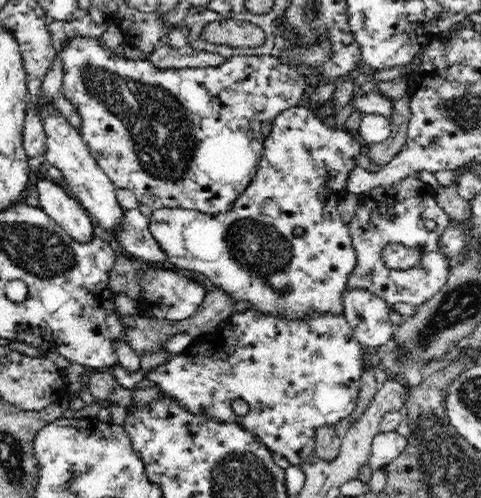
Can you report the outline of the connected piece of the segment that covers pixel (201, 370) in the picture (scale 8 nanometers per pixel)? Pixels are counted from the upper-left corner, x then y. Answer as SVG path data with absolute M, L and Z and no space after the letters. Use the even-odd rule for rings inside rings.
M237 309L197 344L182 353L173 354L164 364L148 372L141 368L128 372L119 362L108 371L119 386L124 388L134 389L138 382L150 380L159 386L162 393L176 397L191 412L206 413L208 417L222 421L235 421L258 436L272 453L278 453L291 465L300 467L307 459L315 457L315 432L318 428L336 425L343 418L348 418L354 410L362 384L360 376L364 361L363 345L353 335L352 327L344 316L323 315L296 323L290 319L264 316L251 309ZM206 339L215 339L220 346L204 345ZM238 399L247 402L248 414L240 416L235 413L234 402Z

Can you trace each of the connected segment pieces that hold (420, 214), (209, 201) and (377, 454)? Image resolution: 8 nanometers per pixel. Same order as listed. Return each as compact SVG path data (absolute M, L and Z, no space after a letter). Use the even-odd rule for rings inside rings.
M406 176L390 186L376 186L364 196L358 196L358 210L348 224L357 258L349 273L349 290L364 290L385 300L389 306L397 303L422 307L446 284L451 263L441 250L441 241L450 219L436 203L436 190L416 176ZM425 220L436 222L434 230L424 227ZM387 245L416 247L421 252L420 262L406 269L388 268L382 259Z
M73 36L65 42L64 50L60 52L59 58L63 61L64 76L62 79L61 92L82 115L83 126L80 130L81 137L95 157L100 169L108 176L108 179L118 188L126 188L133 192L139 204L150 207L153 211L164 208L182 208L202 212L204 215L216 216L222 212L229 212L236 203L238 197L245 192L257 172L257 162L264 152L264 139L260 128L268 124L276 115L289 108L295 107L304 96L304 87L307 80L298 73L296 68L281 62L275 53L270 55L233 56L227 58L224 64L192 66L190 68L160 70L150 64L148 59L125 59L116 55L112 49L103 46L100 39L76 38Z
M379 432L371 444L371 456L368 465L372 470L380 470L401 456L406 448L407 438L392 432Z

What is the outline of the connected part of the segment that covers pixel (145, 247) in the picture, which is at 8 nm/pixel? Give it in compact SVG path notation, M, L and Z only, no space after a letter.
M138 208L125 210L123 229L120 246L129 257L146 263L167 260L162 246L152 237L149 219Z

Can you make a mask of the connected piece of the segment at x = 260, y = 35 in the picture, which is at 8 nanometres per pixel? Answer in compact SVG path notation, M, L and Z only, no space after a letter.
M215 20L204 26L202 39L215 45L254 48L265 41L265 32L244 20Z

